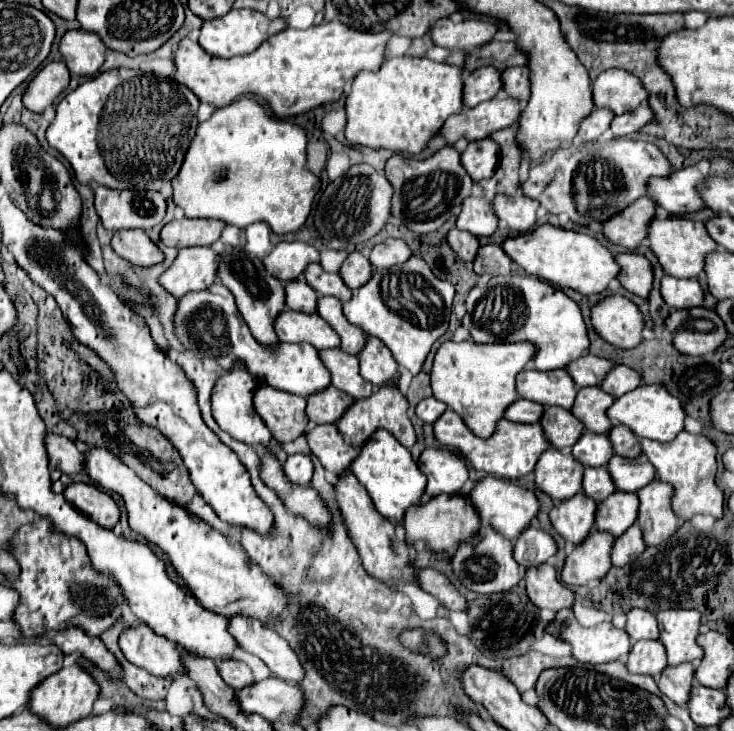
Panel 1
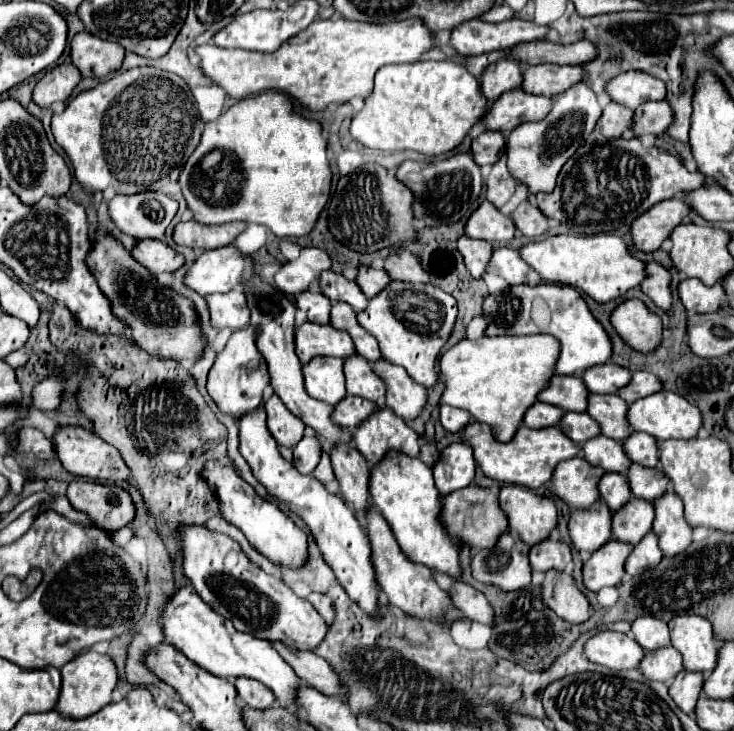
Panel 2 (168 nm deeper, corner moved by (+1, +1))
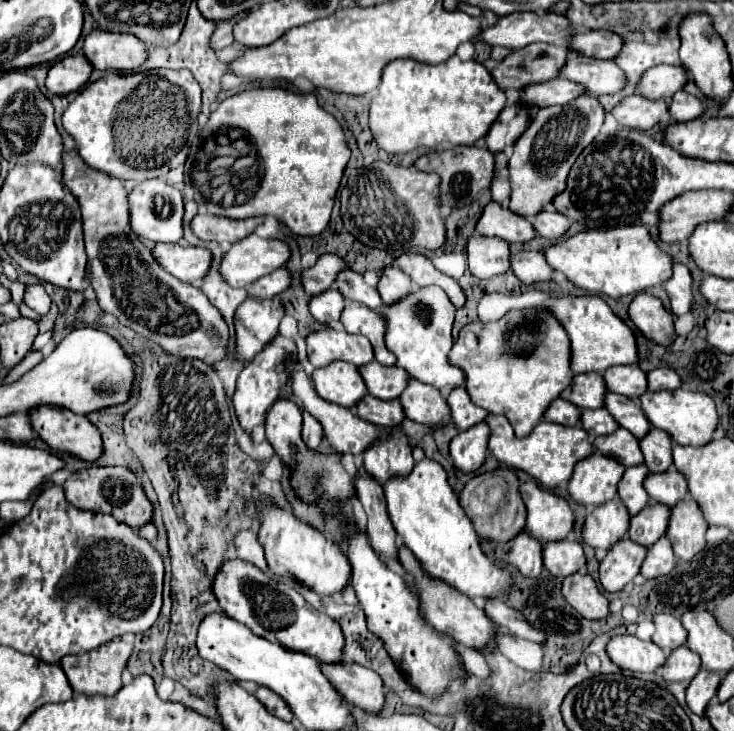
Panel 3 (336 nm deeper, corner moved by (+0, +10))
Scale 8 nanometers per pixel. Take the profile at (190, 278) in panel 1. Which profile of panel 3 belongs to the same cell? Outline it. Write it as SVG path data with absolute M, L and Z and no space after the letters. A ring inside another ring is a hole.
M256 234L232 244L224 254L220 272L234 288L248 288L258 278L284 266L290 258L290 246L282 240L264 240Z

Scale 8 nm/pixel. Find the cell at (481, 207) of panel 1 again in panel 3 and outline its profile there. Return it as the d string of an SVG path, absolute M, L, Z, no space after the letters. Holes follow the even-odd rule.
M494 202L484 208L484 214L476 224L476 232L490 238L502 238L510 244L524 244L536 236L534 226L526 218L516 216Z

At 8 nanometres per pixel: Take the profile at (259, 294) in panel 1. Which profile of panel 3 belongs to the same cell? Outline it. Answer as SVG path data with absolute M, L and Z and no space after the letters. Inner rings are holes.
M288 362L288 370L292 372L292 392L294 392L294 396L302 402L304 410L308 410L312 416L316 416L316 420L322 424L324 434L326 434L326 438L328 438L328 442L330 442L332 448L336 448L342 454L348 452L348 454L356 456L356 454L362 454L366 448L370 448L376 440L382 438L382 432L378 430L378 426L362 420L356 412L352 412L352 410L340 410L340 406L332 406L330 402L324 402L316 394L314 386L312 386L312 382L308 378L308 374L302 370L302 366L298 362Z

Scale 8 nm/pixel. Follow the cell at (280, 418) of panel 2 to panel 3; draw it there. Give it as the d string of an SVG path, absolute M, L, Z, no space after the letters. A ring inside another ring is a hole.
M278 398L266 416L266 438L272 444L274 452L280 456L280 460L290 468L290 484L292 484L294 496L308 504L316 504L324 508L324 512L332 512L332 508L352 498L354 494L352 478L340 464L338 452L334 452L334 458L322 458L318 450L310 450L302 442L300 426L302 426L302 412L294 404L294 400Z

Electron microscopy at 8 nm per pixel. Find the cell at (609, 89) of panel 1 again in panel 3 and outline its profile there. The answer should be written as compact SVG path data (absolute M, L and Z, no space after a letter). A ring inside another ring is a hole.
M656 66L640 78L638 92L644 94L646 98L670 100L688 82L690 74L684 66Z

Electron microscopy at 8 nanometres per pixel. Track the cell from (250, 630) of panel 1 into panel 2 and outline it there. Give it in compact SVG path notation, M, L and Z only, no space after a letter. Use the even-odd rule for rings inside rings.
M273 641L271 645L293 667L295 675L309 687L315 687L317 691L321 691L325 695L343 695L345 693L345 689L339 683L339 677L335 675L335 671L331 671L331 665L327 665L325 659L319 659L311 651L299 651L295 647L287 647L281 641Z

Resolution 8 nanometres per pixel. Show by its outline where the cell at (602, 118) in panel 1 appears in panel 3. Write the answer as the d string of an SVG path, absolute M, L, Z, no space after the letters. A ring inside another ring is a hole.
M640 94L624 98L614 110L612 116L628 128L640 128L650 130L660 120L664 120L668 114L668 102L666 100L650 100Z

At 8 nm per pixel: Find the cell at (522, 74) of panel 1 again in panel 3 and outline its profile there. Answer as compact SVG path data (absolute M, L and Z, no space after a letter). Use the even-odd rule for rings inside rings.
M572 54L562 76L588 86L592 96L616 94L626 88L626 74L616 66L614 60L594 60L582 54Z

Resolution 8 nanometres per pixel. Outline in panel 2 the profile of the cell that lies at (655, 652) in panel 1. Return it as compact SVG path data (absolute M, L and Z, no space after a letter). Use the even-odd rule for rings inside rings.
M661 647L655 651L647 651L639 663L641 673L651 681L671 681L681 669L683 659L673 647Z

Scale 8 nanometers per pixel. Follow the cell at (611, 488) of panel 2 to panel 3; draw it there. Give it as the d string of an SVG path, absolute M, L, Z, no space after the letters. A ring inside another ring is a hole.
M646 464L640 466L632 466L624 472L624 478L620 480L618 486L618 494L622 498L622 502L628 506L628 512L632 516L636 516L642 508L646 508L650 504L650 496L644 490L644 480L650 474L650 470L646 468Z

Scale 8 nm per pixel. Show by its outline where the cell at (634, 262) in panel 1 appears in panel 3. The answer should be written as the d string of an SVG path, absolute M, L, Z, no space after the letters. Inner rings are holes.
M684 264L674 266L674 278L672 282L664 284L664 290L670 296L672 312L676 316L688 314L694 306L694 288L692 288L692 274Z

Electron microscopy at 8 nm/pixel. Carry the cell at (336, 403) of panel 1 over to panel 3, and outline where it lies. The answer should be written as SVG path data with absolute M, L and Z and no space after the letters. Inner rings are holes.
M370 394L364 398L364 402L360 402L360 406L356 406L356 412L362 420L382 426L386 430L396 428L406 418L400 400L378 400Z

